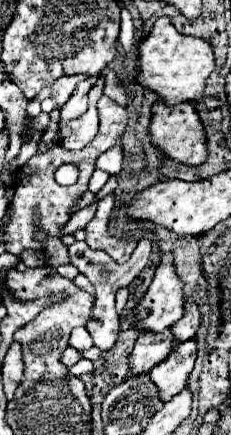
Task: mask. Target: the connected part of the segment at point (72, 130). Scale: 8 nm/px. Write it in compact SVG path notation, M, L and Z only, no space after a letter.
M98 76L96 84L90 90L90 106L88 106L88 110L80 118L74 118L74 120L66 122L60 128L60 144L66 146L68 150L80 150L80 148L88 146L94 140L94 136L98 132L98 108L96 108L96 102L100 100L102 90L104 90L104 76Z

